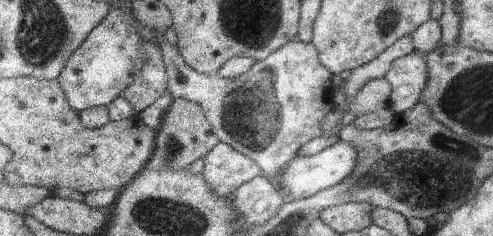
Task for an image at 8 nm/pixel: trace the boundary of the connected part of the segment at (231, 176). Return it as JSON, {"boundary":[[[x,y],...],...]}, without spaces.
{"boundary":[[[223,142],[213,147],[203,160],[201,175],[220,198],[232,198],[239,186],[262,175],[255,161]]]}

